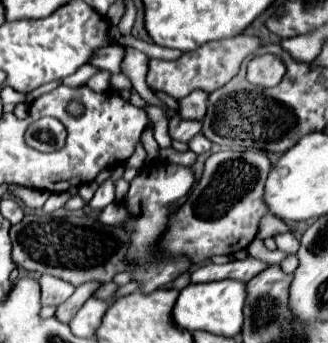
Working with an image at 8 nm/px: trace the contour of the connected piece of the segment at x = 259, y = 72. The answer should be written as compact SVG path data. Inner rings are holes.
M271 54L255 56L247 66L247 80L255 86L261 86L261 88L275 86L277 82L281 82L283 74L285 74L283 62Z

